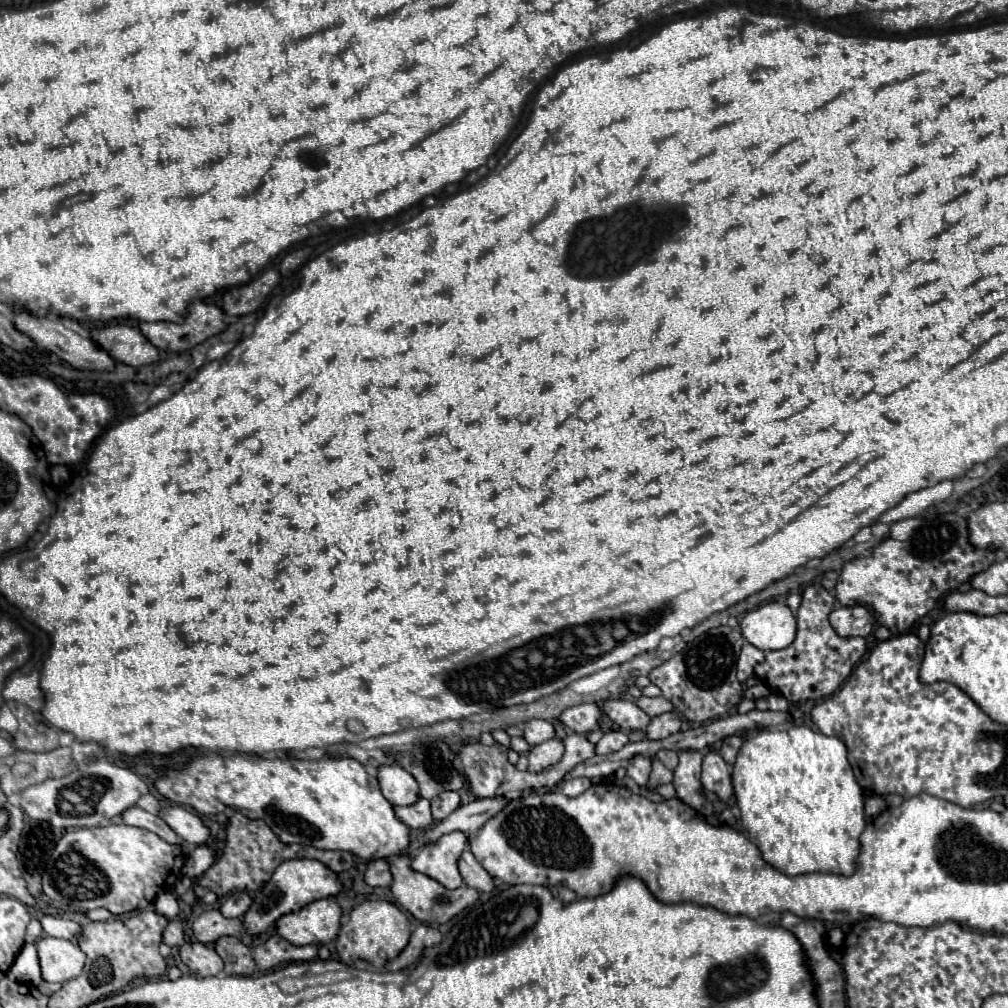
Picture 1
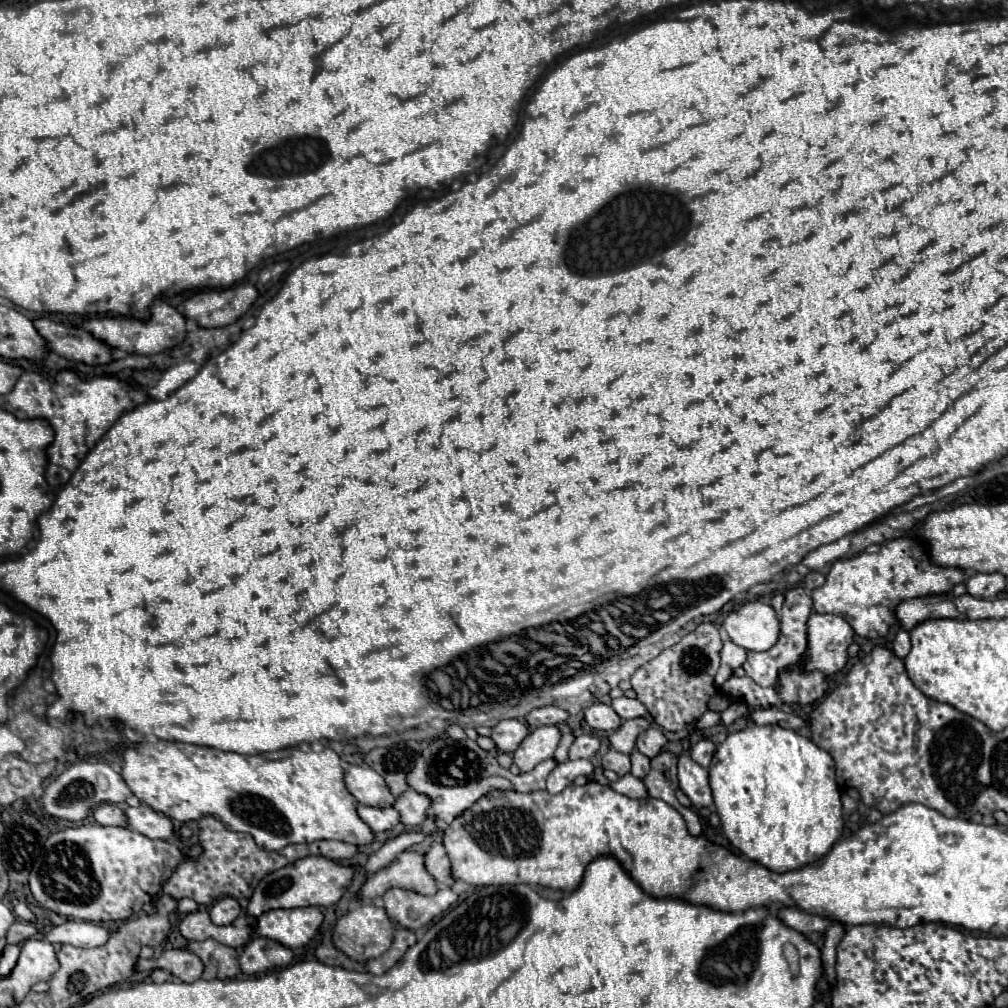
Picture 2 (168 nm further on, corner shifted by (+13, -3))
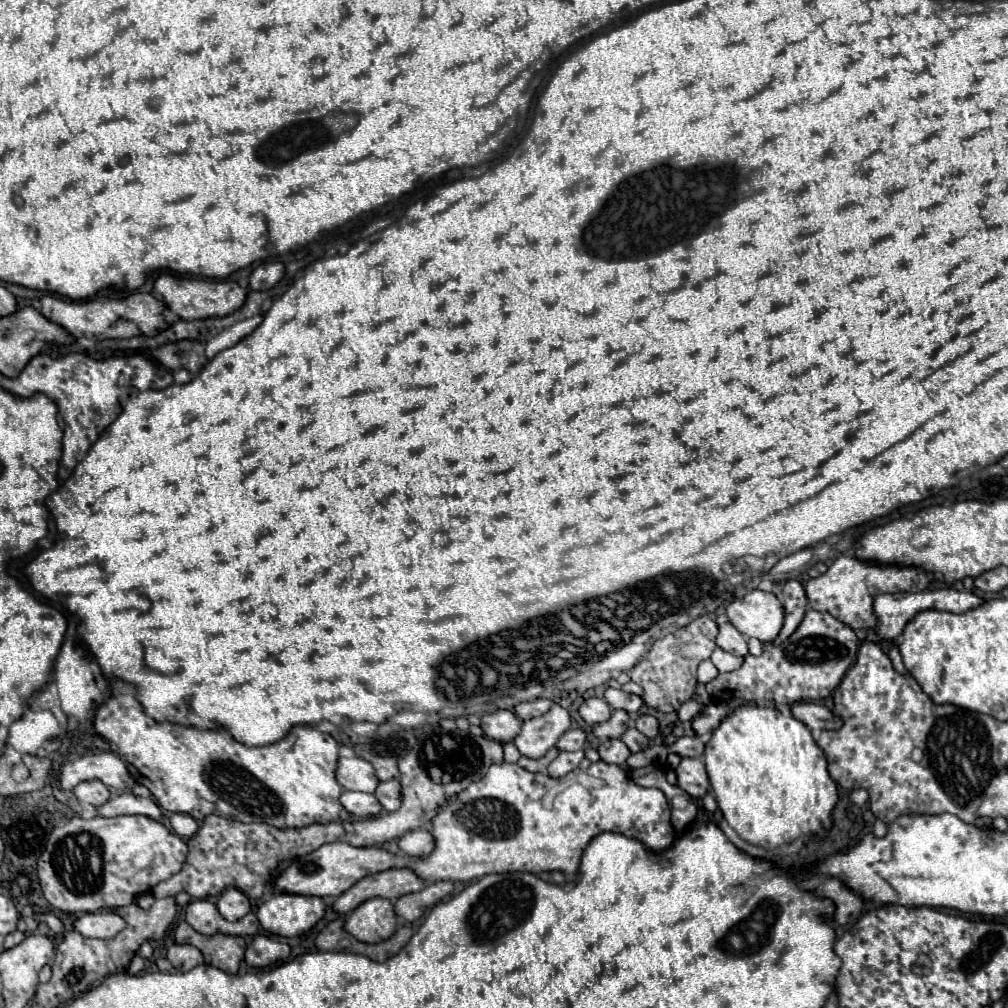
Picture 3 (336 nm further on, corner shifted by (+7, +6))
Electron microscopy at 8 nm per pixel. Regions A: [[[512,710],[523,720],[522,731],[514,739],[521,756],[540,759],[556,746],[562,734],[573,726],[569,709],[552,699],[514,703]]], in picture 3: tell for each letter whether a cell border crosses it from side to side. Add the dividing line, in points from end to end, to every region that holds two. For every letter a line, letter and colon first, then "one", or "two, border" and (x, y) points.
A: two, border (555, 704), (540, 716), (523, 720)

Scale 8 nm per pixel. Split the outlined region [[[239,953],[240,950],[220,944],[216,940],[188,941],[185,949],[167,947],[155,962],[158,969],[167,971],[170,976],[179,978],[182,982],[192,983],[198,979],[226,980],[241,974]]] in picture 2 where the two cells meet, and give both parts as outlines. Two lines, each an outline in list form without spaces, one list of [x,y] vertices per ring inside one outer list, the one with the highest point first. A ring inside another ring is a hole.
[[[216,940],[188,941],[185,950],[194,953],[202,960],[203,980],[226,980],[241,974],[239,965],[240,950],[220,944]]]
[[[167,947],[155,962],[158,969],[161,968],[170,976],[187,983],[201,979],[204,970],[202,960],[199,960],[198,956],[188,950],[174,947]]]

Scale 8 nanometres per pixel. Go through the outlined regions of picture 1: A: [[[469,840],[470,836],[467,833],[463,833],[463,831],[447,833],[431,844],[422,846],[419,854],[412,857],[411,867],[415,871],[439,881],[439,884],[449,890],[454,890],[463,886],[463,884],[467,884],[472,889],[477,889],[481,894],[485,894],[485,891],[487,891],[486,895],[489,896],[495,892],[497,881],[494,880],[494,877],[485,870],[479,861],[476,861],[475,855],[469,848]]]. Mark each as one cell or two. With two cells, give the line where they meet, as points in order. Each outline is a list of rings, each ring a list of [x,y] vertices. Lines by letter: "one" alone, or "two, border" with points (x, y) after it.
A: two, border (468, 847), (460, 855), (457, 864), (459, 874), (464, 883)

